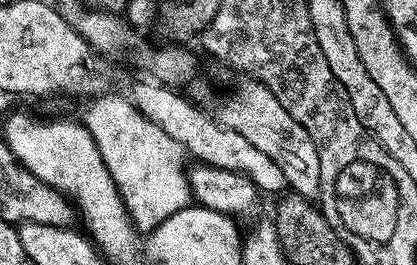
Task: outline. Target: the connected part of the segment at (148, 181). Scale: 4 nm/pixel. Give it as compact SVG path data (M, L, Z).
M108 94L90 101L91 109L87 112L85 123L89 134L97 142L101 150L101 158L121 194L121 198L127 207L127 213L131 216L131 221L135 223L136 229L150 230L155 228L165 218L177 214L177 210L188 207L192 203L191 185L188 173L183 172L183 156L185 150L171 138L163 128L157 127L153 121L147 119L139 113L130 99L123 96Z

